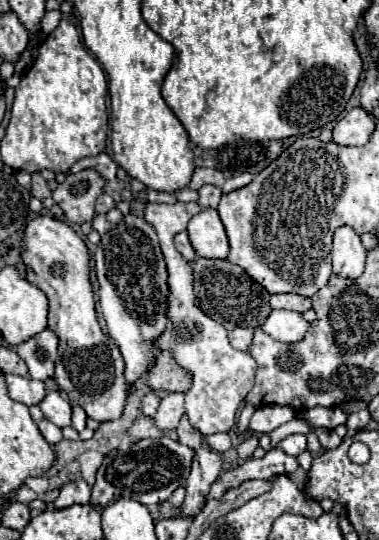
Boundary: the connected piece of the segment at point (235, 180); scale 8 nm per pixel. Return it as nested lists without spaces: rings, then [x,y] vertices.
[[[242,172],[242,174],[238,174],[238,176],[228,178],[226,184],[222,186],[222,190],[228,194],[228,192],[232,192],[232,190],[238,190],[238,188],[248,186],[250,182],[252,182],[252,174],[250,174],[250,172]]]

